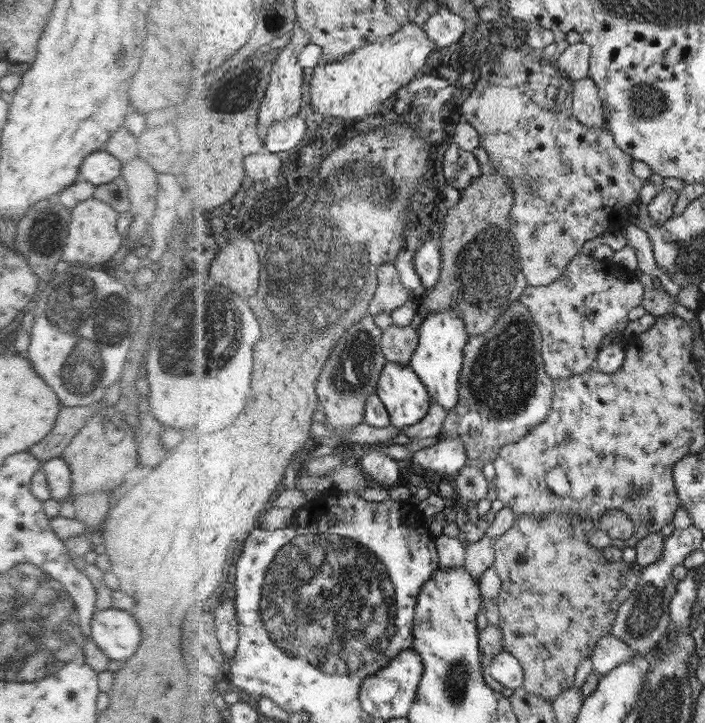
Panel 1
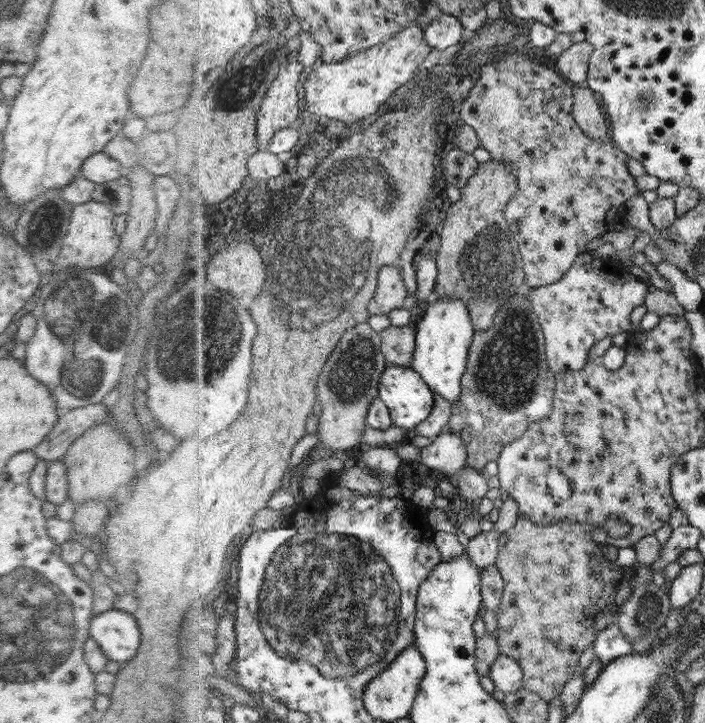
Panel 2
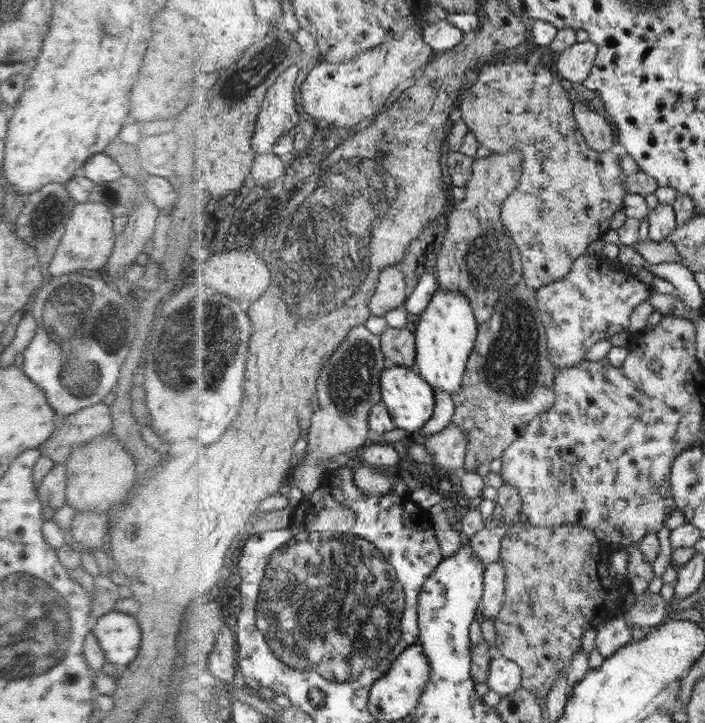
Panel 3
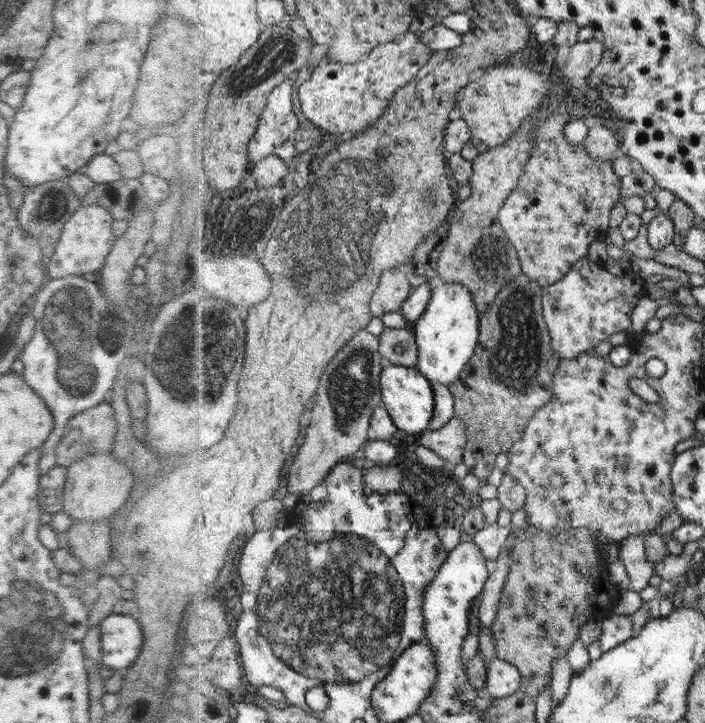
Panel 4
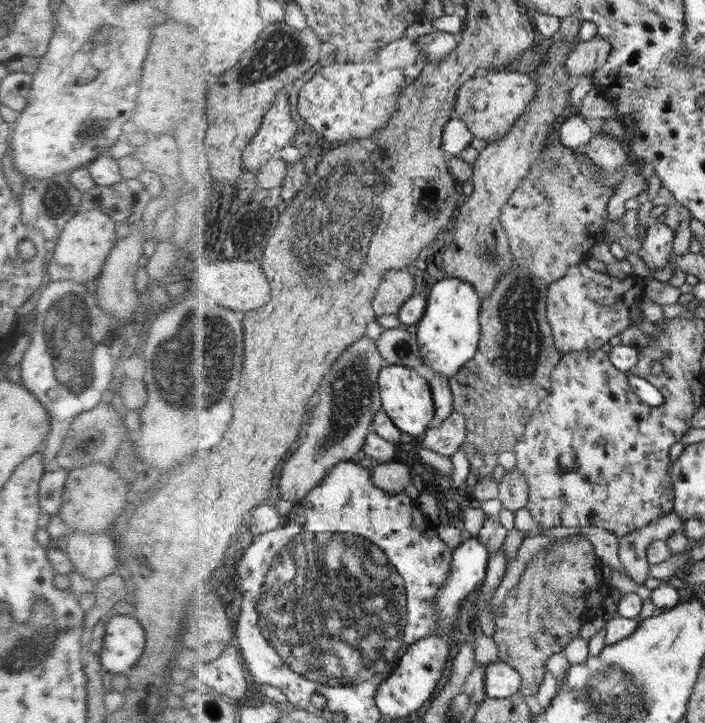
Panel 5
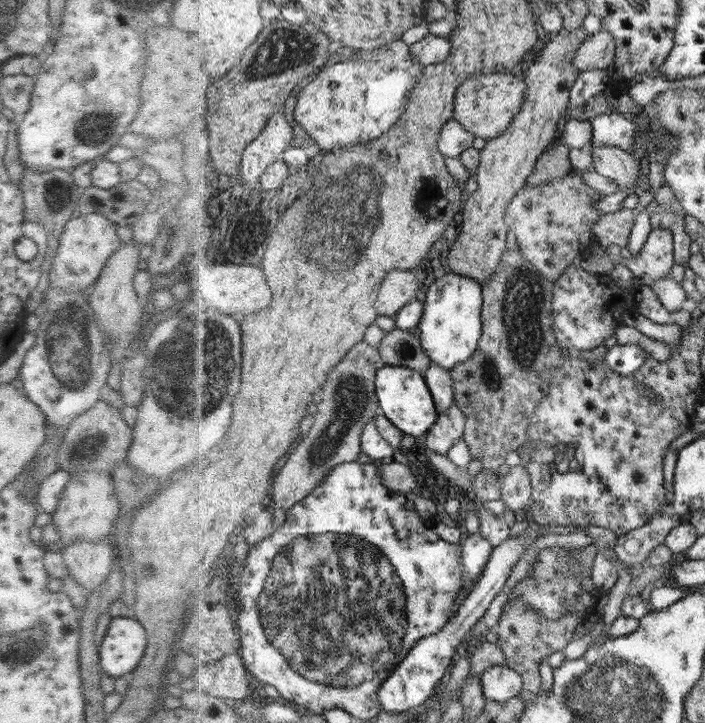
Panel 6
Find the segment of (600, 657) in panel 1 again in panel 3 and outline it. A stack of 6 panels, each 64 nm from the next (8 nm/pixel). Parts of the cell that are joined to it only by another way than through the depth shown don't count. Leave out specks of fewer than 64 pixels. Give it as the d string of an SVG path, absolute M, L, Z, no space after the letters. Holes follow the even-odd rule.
M624 613L618 615L610 621L601 623L596 630L596 650L604 658L616 654L620 648L632 641L629 624L625 621Z

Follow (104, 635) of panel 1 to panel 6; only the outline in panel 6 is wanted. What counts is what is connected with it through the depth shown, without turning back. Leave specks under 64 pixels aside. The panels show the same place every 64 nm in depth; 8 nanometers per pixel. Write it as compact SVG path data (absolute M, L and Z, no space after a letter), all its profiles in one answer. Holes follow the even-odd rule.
M132 615L114 618L99 647L100 666L110 678L129 677L146 648L147 635L140 622Z

